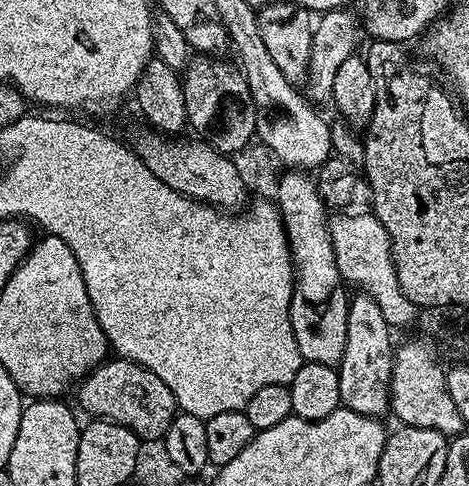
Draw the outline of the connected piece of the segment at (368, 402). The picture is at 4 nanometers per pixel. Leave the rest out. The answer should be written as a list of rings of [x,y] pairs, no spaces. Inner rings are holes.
[[[358,293],[349,300],[348,337],[344,340],[344,357],[336,368],[340,381],[341,406],[352,409],[352,413],[382,417],[390,411],[390,382],[392,381],[392,365],[394,364],[395,340],[390,340],[392,328],[384,321],[384,313],[380,313],[380,305],[371,295]]]

